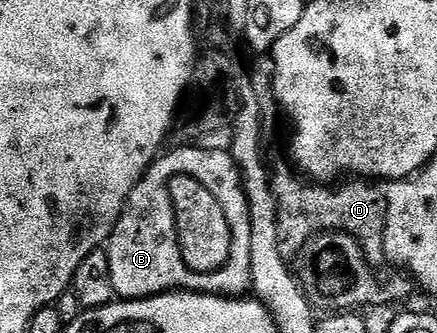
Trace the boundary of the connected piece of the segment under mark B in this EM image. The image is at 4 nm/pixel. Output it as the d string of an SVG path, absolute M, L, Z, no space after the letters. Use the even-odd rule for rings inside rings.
M179 146L176 152L160 155L155 163L148 168L147 173L139 179L139 185L133 189L127 205L123 208L121 218L113 230L113 234L107 239L105 251L109 258L109 274L113 278L113 290L116 297L121 300L147 300L151 296L160 296L166 292L205 292L218 294L228 298L239 298L250 289L251 263L249 262L249 234L251 223L249 222L249 202L245 198L243 180L240 178L239 167L235 164L230 151L207 153L203 148L187 148L191 146ZM185 175L201 182L211 195L219 202L225 218L230 220L232 234L231 258L225 262L225 266L215 273L197 274L185 266L182 251L179 248L175 215L169 207L167 197L167 183L175 176Z

